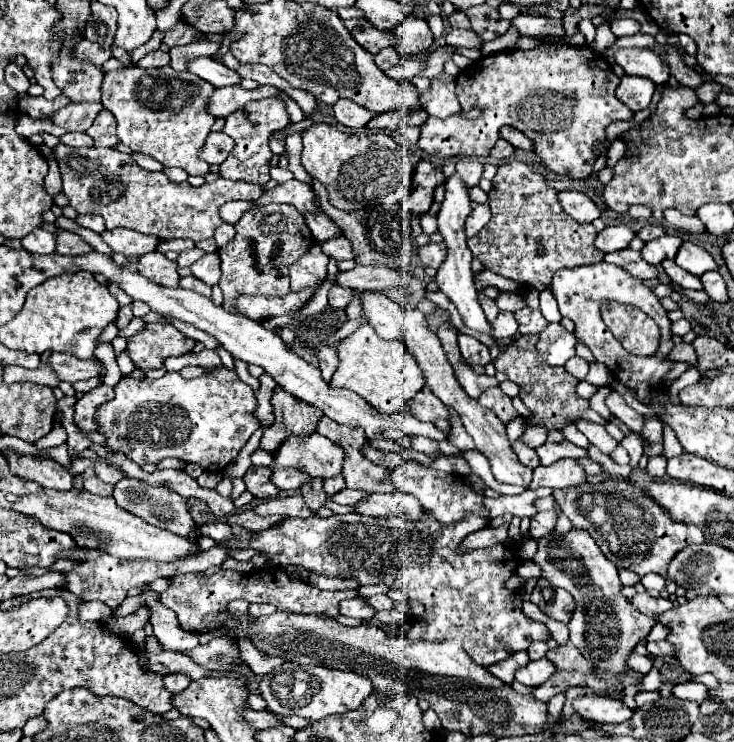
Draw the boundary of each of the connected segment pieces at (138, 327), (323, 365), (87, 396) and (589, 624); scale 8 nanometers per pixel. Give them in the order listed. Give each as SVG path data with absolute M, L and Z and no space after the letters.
M134 317L127 327L119 331L118 336L129 338L142 331L145 325L146 323L142 320L142 318Z
M341 341L329 345L329 347L323 347L317 355L319 359L319 369L321 369L321 375L325 381L331 381L333 377L333 371L337 369L337 347L341 345Z
M101 383L99 387L83 393L75 403L75 425L85 431L97 431L97 425L93 425L93 413L99 405L113 399L113 387Z
M571 529L567 535L551 533L539 541L539 549L533 557L541 565L541 575L553 585L567 589L575 599L575 613L569 623L571 643L589 659L599 671L611 673L619 681L623 677L641 679L643 675L629 669L627 657L635 645L647 637L657 619L649 619L635 611L627 597L621 595L621 581L617 567L605 559L597 543L587 531Z

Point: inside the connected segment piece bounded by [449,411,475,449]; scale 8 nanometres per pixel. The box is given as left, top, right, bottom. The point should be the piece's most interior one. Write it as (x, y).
(458, 436)

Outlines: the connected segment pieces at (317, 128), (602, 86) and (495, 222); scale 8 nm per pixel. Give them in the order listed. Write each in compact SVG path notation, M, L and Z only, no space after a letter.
M315 123L303 131L301 165L319 179L327 191L329 201L337 209L353 211L373 205L401 203L409 195L415 163L411 155L385 131L377 133L345 133L329 123Z
M543 43L531 51L503 51L493 53L489 57L481 57L463 69L457 75L457 99L461 109L481 107L481 117L475 121L465 119L463 115L451 115L449 119L429 117L421 125L419 149L437 155L437 157L451 157L451 155L471 155L471 157L487 157L499 139L499 129L503 125L515 127L525 133L533 145L535 153L541 163L545 163L557 175L567 175L571 179L585 179L593 173L593 163L597 159L593 147L605 139L605 127L613 121L631 119L633 111L625 107L617 97L615 89L619 87L619 77L613 73L607 59L593 51L591 47L571 47L571 45L555 45Z
M509 161L499 165L497 175L493 177L493 187L489 191L489 205L491 205L491 221L483 231L479 231L475 237L467 239L467 245L475 259L483 263L483 269L493 271L505 279L517 281L523 289L549 289L553 273L557 269L567 269L575 265L591 265L603 261L603 253L595 247L597 231L591 223L577 223L575 219L569 219L565 215L561 203L559 203L559 191L553 189L547 179L533 171L531 165L521 161Z

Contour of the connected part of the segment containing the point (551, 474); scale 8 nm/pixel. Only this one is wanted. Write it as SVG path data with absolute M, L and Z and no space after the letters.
M561 459L549 467L537 467L533 471L531 489L537 489L537 487L565 489L565 487L581 485L585 481L587 481L587 475L585 471L581 471L581 465L575 459Z

